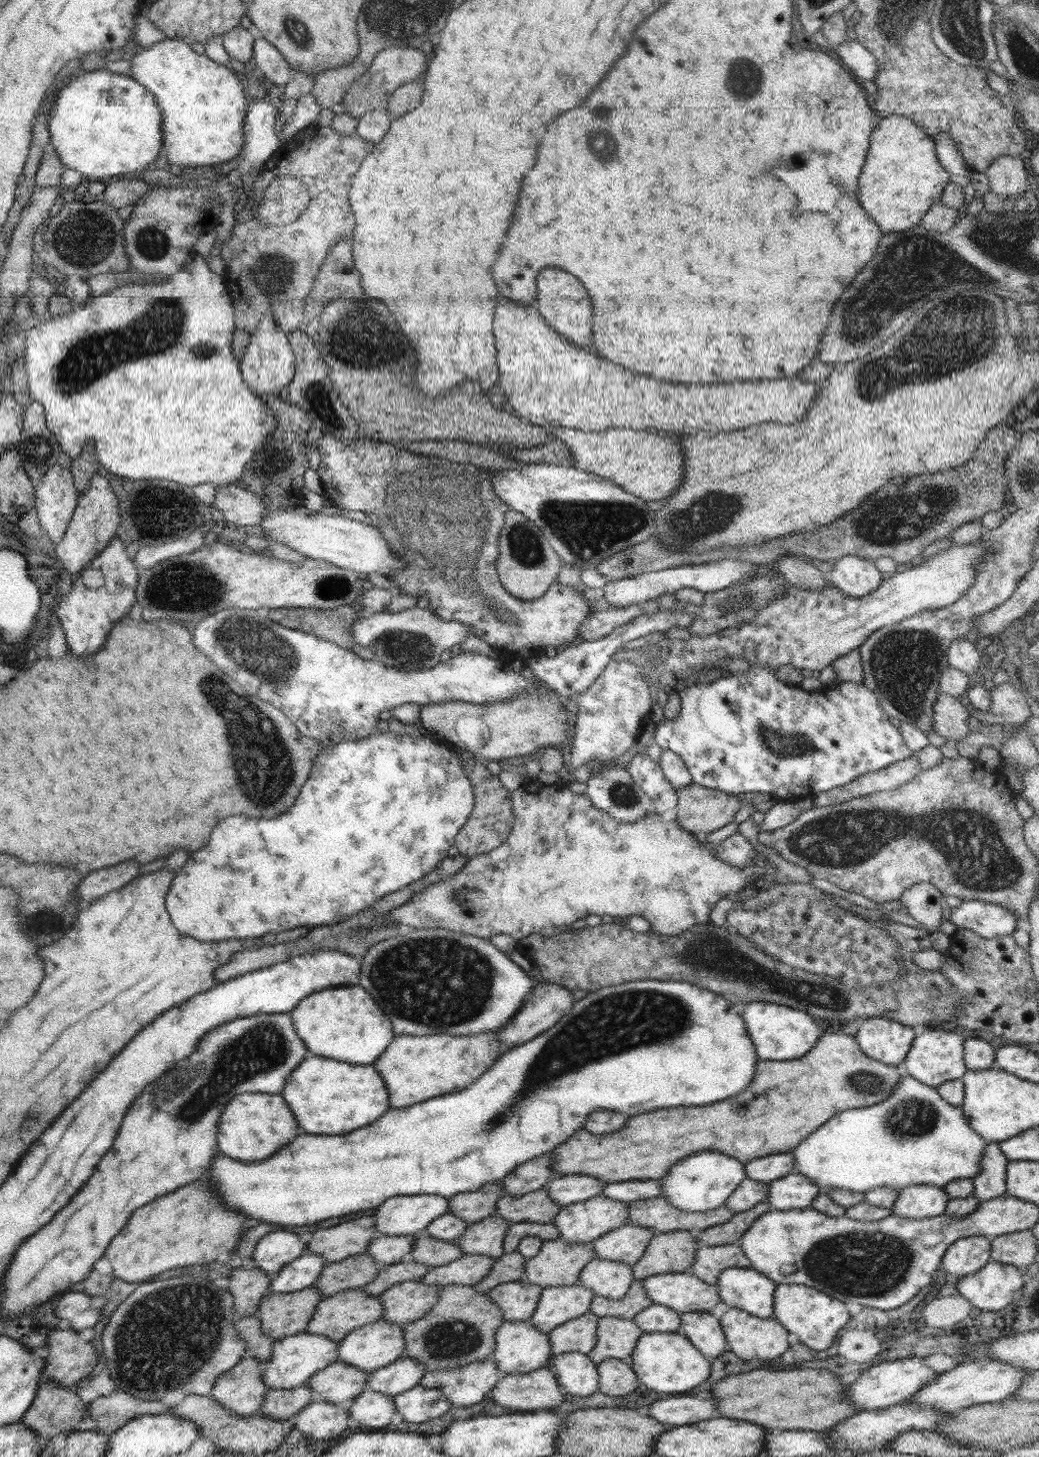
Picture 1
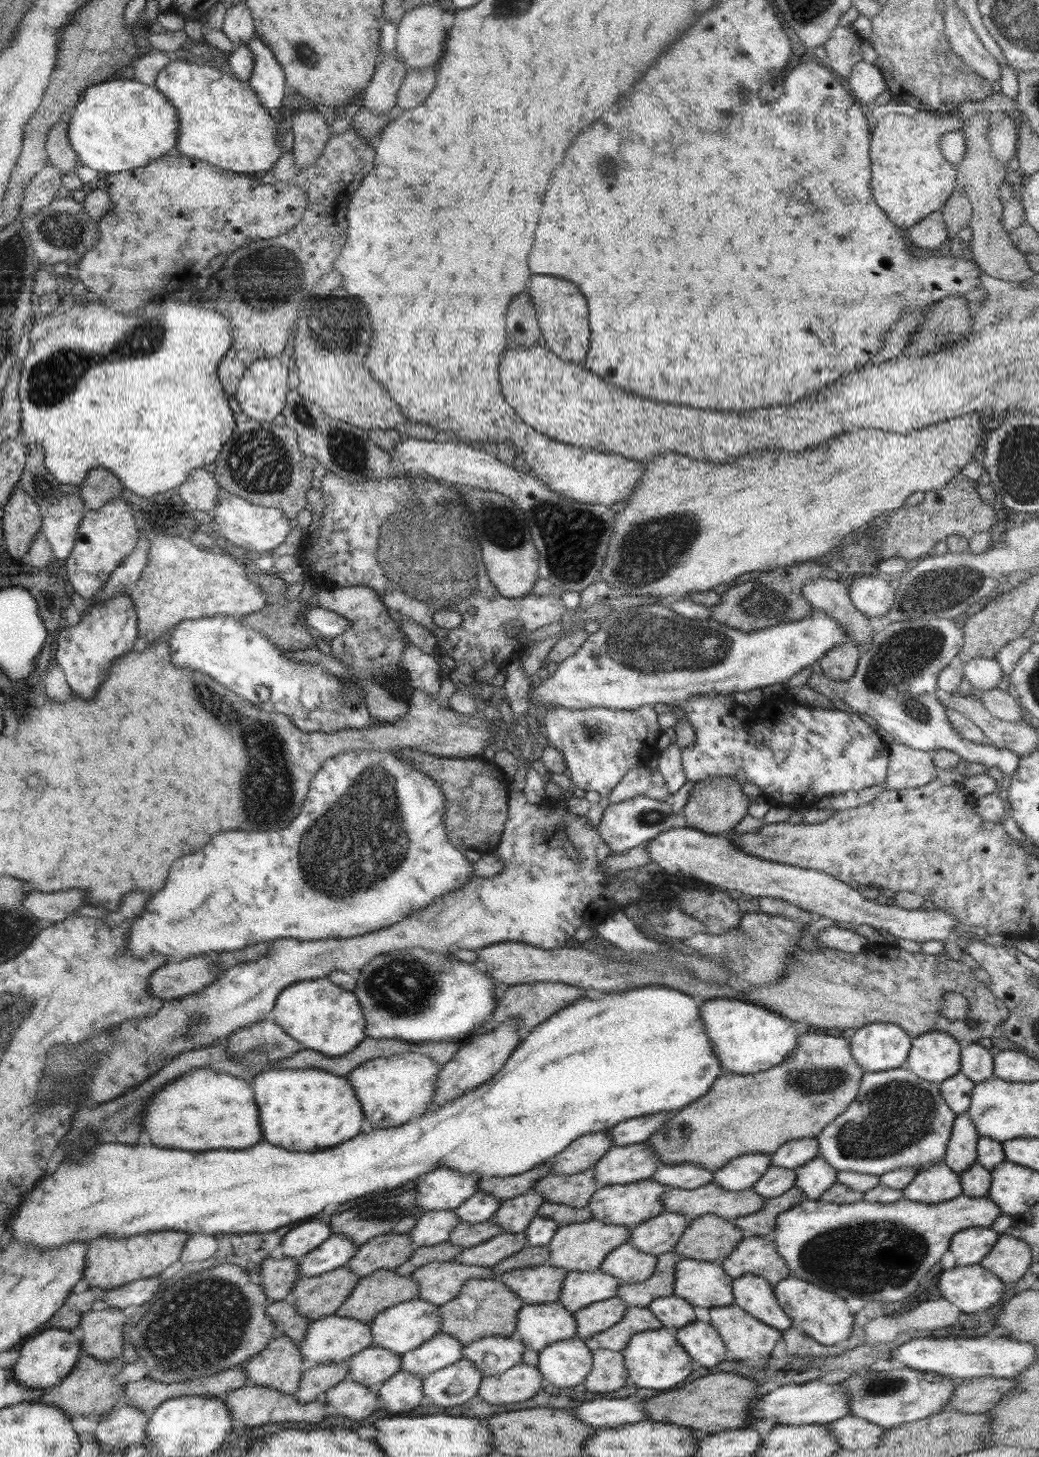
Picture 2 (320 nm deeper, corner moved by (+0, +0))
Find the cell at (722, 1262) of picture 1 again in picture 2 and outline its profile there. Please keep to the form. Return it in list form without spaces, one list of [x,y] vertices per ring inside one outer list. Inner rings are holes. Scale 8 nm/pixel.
[[[745,1235],[736,1245],[732,1254],[725,1258],[725,1261],[721,1266],[726,1271],[726,1274],[733,1279],[740,1278],[744,1274],[755,1274],[756,1276],[765,1278],[774,1287],[781,1280],[791,1276],[791,1270],[788,1268],[786,1261],[776,1250],[776,1245],[771,1237]]]

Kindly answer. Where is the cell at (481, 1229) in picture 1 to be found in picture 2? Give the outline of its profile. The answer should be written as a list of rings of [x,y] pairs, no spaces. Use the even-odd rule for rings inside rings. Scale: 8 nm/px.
[[[532,1189],[520,1196],[503,1200],[492,1221],[496,1221],[501,1232],[525,1232],[544,1202],[545,1198]]]

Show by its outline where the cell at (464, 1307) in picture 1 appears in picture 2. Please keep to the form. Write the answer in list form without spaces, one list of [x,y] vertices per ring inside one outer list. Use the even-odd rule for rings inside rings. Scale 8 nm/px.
[[[472,1278],[463,1283],[456,1298],[438,1308],[438,1314],[442,1318],[440,1332],[454,1336],[462,1346],[468,1346],[486,1336],[519,1340],[520,1333],[516,1332],[516,1323],[523,1303],[523,1300],[498,1278],[486,1280]]]

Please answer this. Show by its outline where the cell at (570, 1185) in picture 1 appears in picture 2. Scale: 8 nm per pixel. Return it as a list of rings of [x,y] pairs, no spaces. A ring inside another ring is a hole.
[[[646,1143],[612,1146],[594,1165],[599,1186],[628,1184],[650,1179],[659,1169],[661,1160]]]

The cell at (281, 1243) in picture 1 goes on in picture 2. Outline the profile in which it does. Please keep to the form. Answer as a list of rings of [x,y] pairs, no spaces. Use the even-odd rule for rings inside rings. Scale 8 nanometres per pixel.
[[[312,1218],[302,1221],[284,1235],[281,1242],[284,1256],[298,1263],[307,1253],[320,1246],[332,1233],[331,1226],[324,1224],[320,1219]]]

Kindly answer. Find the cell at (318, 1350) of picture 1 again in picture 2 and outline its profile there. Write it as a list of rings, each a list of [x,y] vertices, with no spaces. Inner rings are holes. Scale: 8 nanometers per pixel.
[[[328,1315],[308,1324],[306,1337],[298,1346],[303,1359],[314,1360],[318,1364],[347,1363],[354,1354],[372,1346],[372,1333],[368,1323],[354,1318],[340,1318],[340,1315]]]

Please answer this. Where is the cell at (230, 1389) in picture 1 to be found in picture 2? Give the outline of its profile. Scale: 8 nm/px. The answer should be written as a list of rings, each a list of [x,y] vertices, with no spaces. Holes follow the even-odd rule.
[[[279,1333],[264,1350],[240,1366],[249,1384],[294,1395],[298,1392],[303,1362],[298,1346],[288,1336]]]

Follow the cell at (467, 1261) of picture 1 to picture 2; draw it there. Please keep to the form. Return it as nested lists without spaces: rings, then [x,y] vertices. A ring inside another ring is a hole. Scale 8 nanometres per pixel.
[[[501,1232],[487,1241],[462,1249],[462,1252],[454,1261],[458,1261],[463,1265],[493,1267],[503,1258],[516,1254],[527,1245],[525,1232]]]

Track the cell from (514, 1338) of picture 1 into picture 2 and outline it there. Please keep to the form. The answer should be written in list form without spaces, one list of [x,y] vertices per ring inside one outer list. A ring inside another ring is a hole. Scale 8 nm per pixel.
[[[558,1301],[535,1305],[523,1303],[516,1332],[520,1333],[520,1342],[527,1350],[540,1354],[550,1344],[575,1338],[576,1320]]]

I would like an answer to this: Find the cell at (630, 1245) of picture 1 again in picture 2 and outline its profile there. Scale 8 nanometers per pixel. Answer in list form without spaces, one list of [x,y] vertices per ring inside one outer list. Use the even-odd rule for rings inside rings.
[[[662,1212],[658,1216],[630,1228],[632,1243],[638,1250],[657,1257],[672,1252],[680,1237],[688,1228],[690,1219],[684,1215]]]

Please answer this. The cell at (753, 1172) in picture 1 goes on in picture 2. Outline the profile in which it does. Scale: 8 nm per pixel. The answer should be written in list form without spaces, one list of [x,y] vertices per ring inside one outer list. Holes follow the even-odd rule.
[[[816,1138],[792,1139],[780,1145],[769,1157],[771,1165],[795,1170],[819,1154]]]

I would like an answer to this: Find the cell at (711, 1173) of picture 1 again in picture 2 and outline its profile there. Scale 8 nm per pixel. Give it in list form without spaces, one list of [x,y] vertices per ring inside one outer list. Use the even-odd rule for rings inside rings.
[[[764,1153],[743,1154],[731,1158],[724,1166],[713,1171],[713,1182],[729,1191],[741,1191],[753,1186],[771,1165]]]

